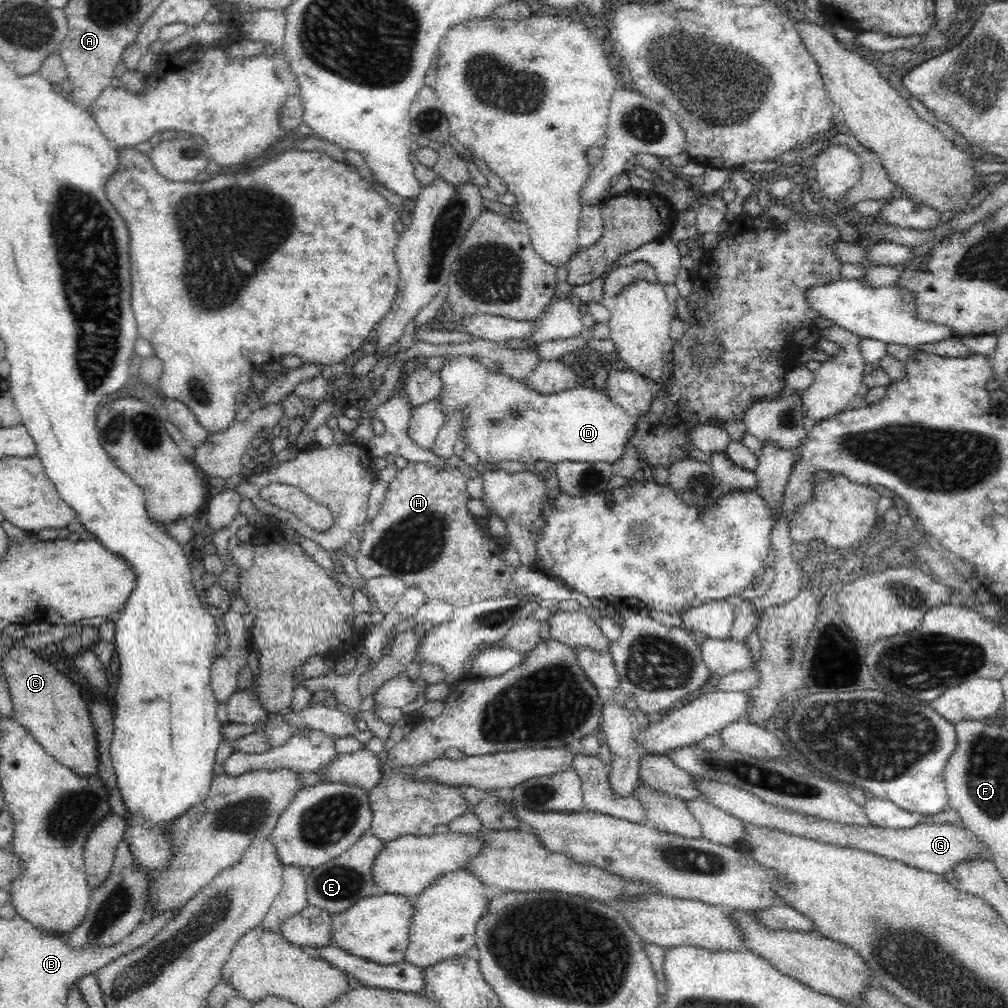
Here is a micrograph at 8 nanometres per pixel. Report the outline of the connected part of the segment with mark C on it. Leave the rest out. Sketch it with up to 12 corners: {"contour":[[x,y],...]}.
{"contour":[[22,646],[2,671],[14,719],[61,766],[98,777],[88,700]]}

